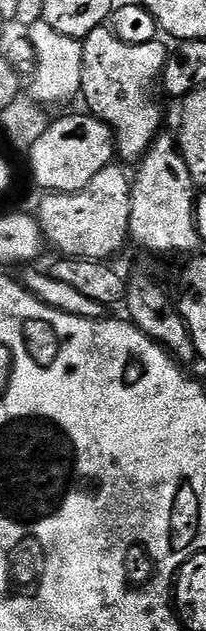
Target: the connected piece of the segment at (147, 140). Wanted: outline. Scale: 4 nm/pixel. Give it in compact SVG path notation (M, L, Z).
M107 24L93 28L93 32L89 32L89 36L82 39L83 88L81 98L82 101L87 101L86 109L111 129L111 133L115 136L115 149L120 159L142 158L161 133L159 125L163 122L163 110L155 103L155 98L151 95L151 89L154 86L156 89L157 79L163 73L163 66L167 62L169 53L168 47L163 47L161 42L156 40L149 44L125 44Z

